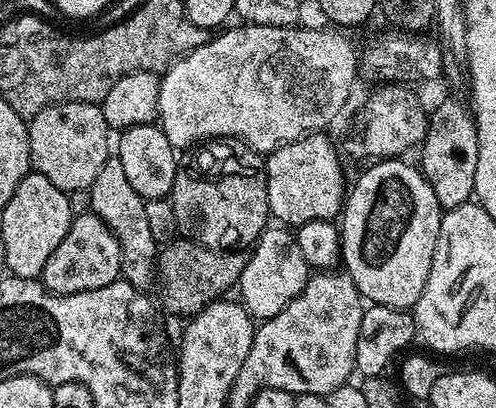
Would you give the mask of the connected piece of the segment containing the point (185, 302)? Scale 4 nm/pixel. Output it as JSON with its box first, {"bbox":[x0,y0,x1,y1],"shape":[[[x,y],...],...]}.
{"bbox":[155,238,245,318],"shape":[[[176,238],[159,249],[155,279],[160,284],[163,311],[172,316],[191,318],[213,300],[223,297],[237,287],[244,269],[245,253],[240,250],[207,248],[187,238]]]}

